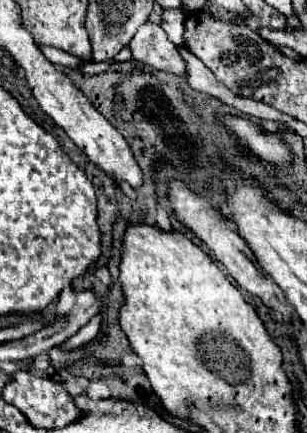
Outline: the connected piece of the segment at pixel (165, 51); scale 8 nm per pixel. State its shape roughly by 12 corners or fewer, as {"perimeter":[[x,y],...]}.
{"perimeter":[[150,20],[130,48],[134,60],[186,76],[166,32]]}

